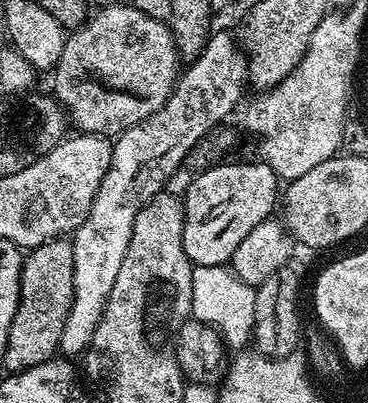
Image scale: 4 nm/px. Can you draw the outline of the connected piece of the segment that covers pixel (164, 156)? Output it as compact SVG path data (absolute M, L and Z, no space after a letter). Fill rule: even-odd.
M214 31L206 40L204 50L186 68L189 69L180 73L173 93L162 108L112 141L113 153L107 174L103 176L87 218L72 233L75 298L59 338L62 357L77 358L92 348L95 330L99 330L99 322L103 318L111 286L115 286L119 266L123 266L139 210L143 210L151 198L166 191L168 184L165 183L176 174L177 167L189 151L191 154L198 147L196 144L209 131L212 133L221 126L216 124L223 123L233 111L236 113L242 103L241 95L247 89L249 78L249 61L234 37L232 40L225 32Z

